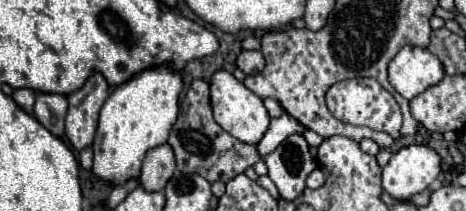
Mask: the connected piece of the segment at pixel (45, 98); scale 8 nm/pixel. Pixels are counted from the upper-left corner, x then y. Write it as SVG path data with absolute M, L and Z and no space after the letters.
M37 93L35 95L35 117L49 129L53 135L63 137L65 115L67 115L67 97L59 93Z

